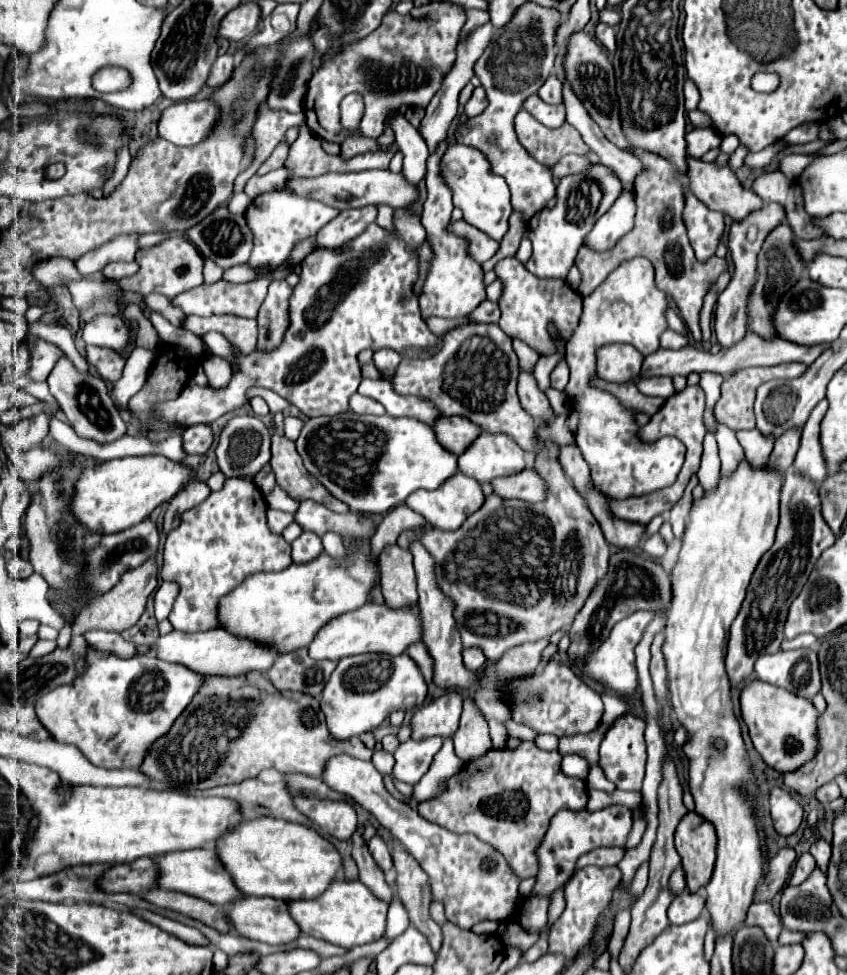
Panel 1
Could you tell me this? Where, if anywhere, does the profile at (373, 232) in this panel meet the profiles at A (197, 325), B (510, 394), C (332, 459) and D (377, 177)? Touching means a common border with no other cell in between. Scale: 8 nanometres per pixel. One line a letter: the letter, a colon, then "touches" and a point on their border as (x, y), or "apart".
A: touches (244, 354)
B: touches (413, 359)
C: touches (328, 415)
D: touches (402, 207)

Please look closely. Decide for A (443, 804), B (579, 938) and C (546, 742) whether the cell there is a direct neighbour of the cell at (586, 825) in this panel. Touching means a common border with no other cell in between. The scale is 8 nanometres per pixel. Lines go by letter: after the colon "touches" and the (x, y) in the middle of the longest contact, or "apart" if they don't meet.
A: touches (547, 829)
B: touches (570, 877)
C: apart

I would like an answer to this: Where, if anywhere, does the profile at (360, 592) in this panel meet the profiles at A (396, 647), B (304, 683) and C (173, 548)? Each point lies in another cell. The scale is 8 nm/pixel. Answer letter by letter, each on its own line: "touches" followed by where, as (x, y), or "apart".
A: touches (333, 618)
B: touches (293, 650)
C: touches (243, 579)

